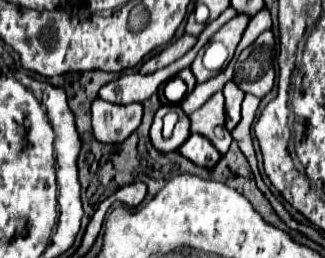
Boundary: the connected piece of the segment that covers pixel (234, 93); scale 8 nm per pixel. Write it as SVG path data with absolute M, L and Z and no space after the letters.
M228 82L222 92L226 98L226 128L232 130L240 122L240 104L244 100L244 92L234 82Z

